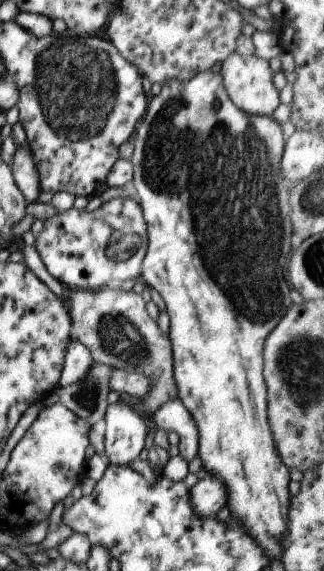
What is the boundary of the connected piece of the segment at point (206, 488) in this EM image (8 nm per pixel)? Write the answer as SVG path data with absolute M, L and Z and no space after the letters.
M207 476L189 489L193 510L201 517L215 517L226 506L226 488L214 476Z

